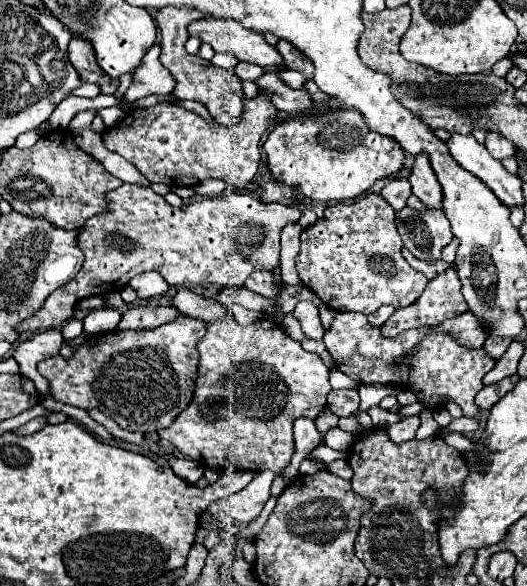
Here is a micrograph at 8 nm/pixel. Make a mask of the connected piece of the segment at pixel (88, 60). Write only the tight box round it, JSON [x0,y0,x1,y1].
[67,32,119,94]

